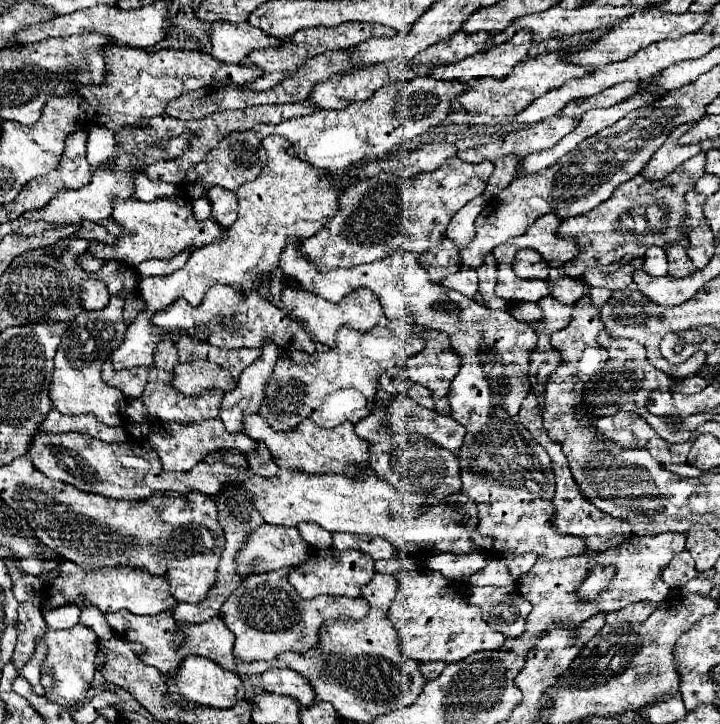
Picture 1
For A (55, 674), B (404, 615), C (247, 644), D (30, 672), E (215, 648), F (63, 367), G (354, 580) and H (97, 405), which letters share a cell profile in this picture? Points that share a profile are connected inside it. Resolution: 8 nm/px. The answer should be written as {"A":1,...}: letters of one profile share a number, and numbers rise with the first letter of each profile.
{"A":1,"B":2,"C":3,"D":4,"E":5,"F":6,"G":7,"H":6}

